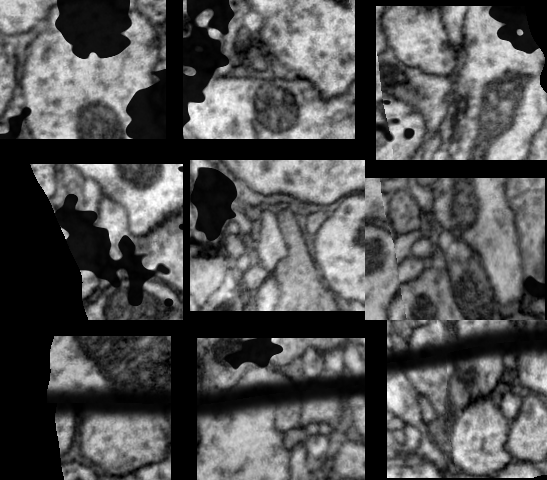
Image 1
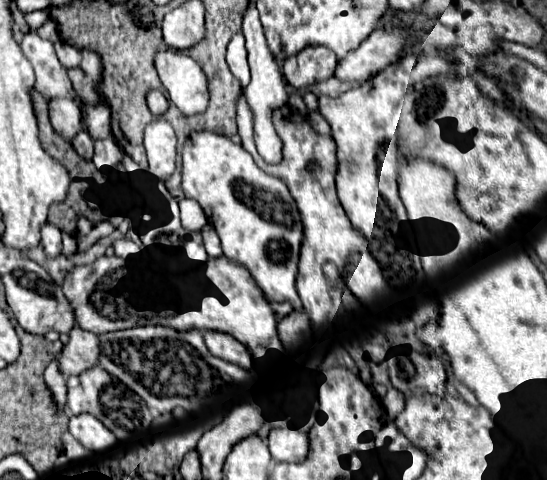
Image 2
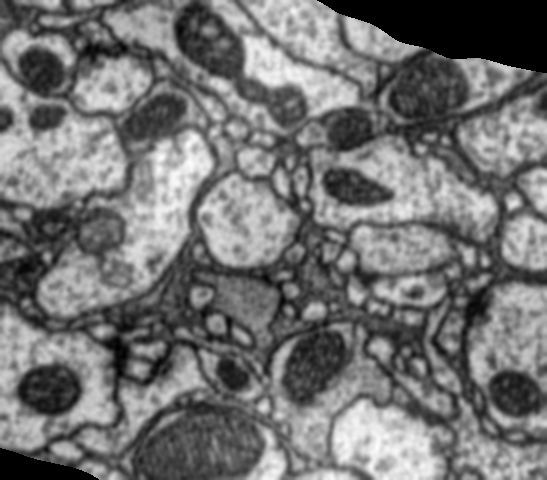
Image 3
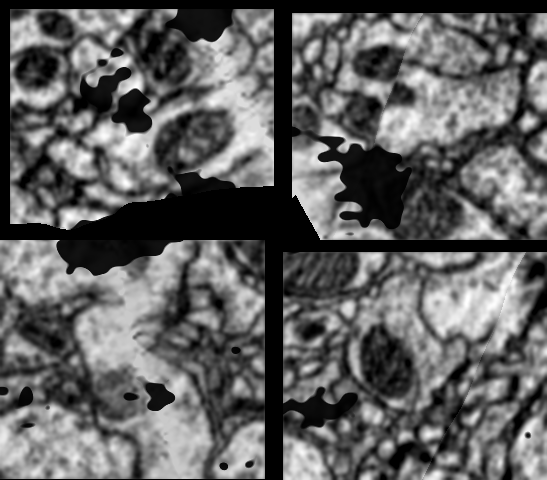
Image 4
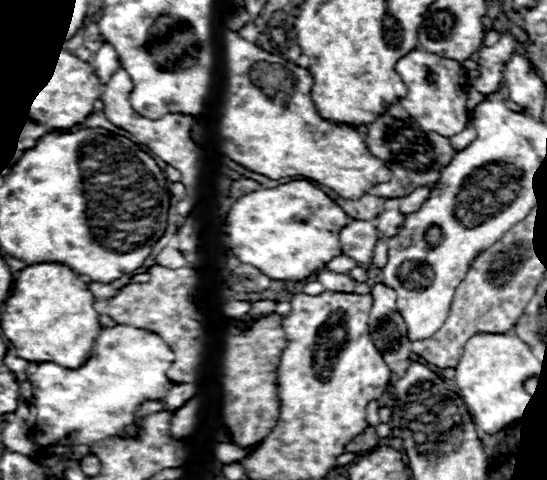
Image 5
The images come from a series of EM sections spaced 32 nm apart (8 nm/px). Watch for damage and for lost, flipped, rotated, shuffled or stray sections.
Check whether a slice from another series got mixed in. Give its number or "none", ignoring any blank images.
2

